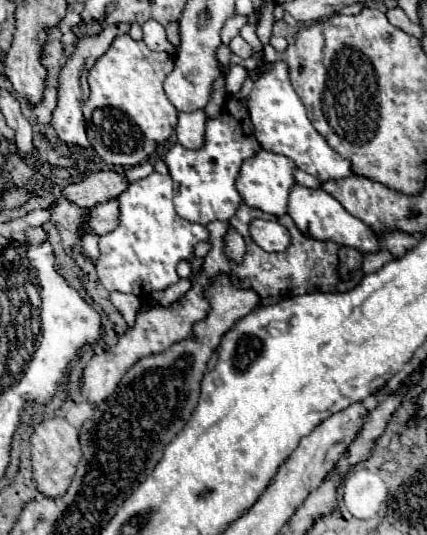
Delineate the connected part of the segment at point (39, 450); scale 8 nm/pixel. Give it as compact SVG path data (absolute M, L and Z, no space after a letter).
M50 417L36 425L30 443L32 443L32 469L34 479L38 483L38 491L46 497L64 495L74 477L76 465L80 463L82 457L82 449L78 443L78 429L72 427L64 417Z

